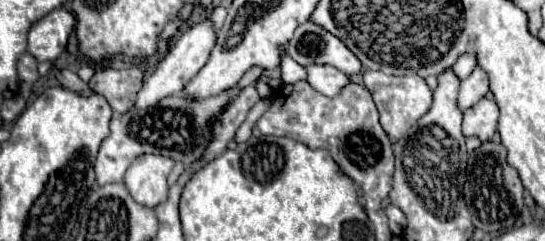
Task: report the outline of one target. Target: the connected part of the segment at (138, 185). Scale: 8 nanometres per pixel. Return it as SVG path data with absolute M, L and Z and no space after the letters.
M141 155L125 173L125 187L137 203L143 207L155 209L167 199L167 175L173 169L175 161L161 155Z

